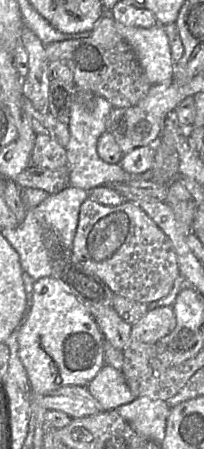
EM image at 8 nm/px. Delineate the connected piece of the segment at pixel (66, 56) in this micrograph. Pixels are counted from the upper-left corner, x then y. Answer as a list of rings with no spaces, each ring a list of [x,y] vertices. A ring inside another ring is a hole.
[[[102,16],[90,37],[46,44],[45,53],[49,62],[60,61],[71,70],[78,89],[90,90],[115,108],[137,105],[152,87],[136,53],[119,35],[111,16]]]

